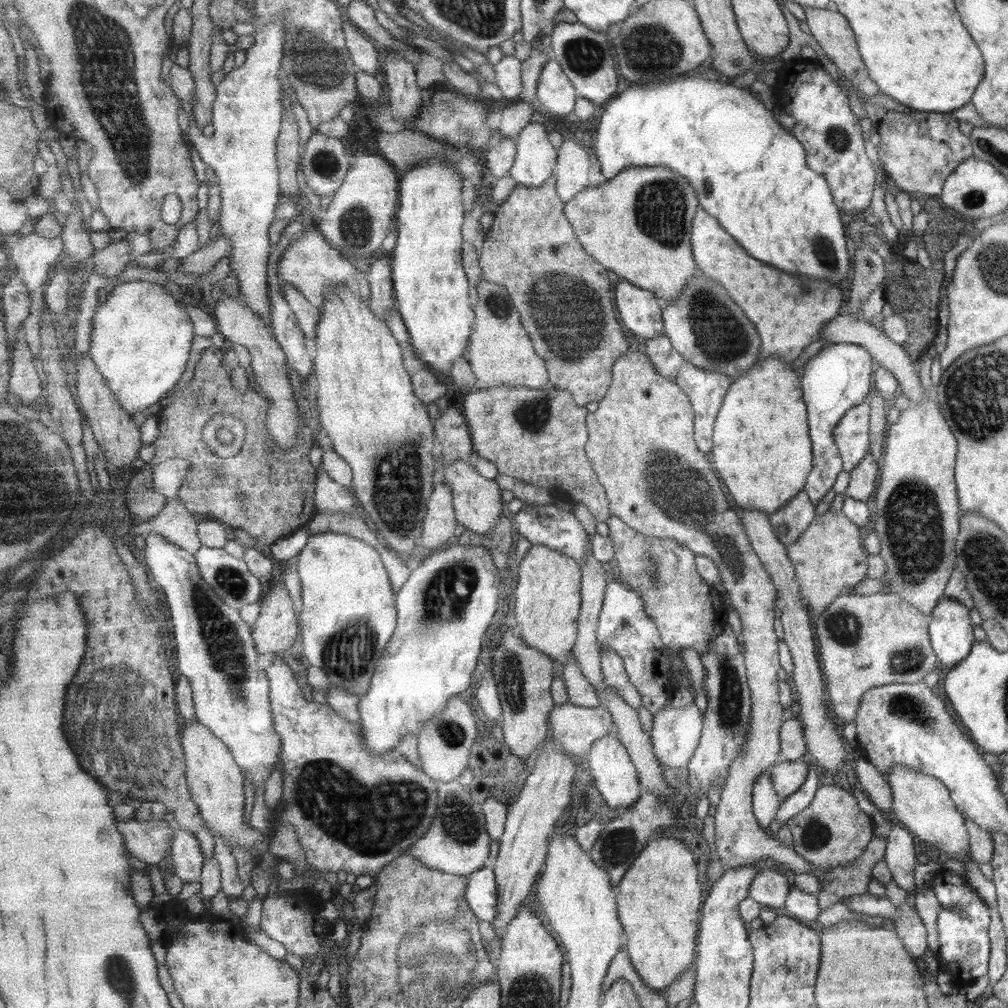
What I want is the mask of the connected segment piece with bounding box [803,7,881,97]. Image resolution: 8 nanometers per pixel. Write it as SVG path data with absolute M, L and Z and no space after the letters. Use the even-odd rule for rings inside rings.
M804 7L806 13L806 23L810 27L811 35L816 39L816 42L821 46L823 52L829 56L834 64L833 68L836 71L842 72L846 77L847 84L853 90L861 90L868 97L880 94L879 86L870 78L868 70L856 44L855 34L846 18L834 7L828 9L820 9L816 7Z

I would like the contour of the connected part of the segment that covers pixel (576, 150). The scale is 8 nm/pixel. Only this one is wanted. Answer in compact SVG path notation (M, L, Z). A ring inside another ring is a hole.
M576 138L564 140L555 171L564 202L569 203L591 186L592 155L593 148L581 145Z

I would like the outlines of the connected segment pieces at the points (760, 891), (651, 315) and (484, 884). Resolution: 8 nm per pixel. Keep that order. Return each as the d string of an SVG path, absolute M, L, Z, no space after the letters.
M762 868L751 882L749 895L764 908L781 912L784 909L790 886L787 878L774 868Z
M620 278L616 286L620 314L628 328L636 335L655 339L667 334L665 302L659 295Z
M492 864L471 876L468 894L471 908L482 921L494 924L501 916L499 883Z

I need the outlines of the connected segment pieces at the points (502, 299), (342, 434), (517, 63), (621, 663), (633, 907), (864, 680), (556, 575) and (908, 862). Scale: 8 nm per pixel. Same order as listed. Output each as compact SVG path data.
M485 278L475 288L476 328L471 336L471 348L468 350L466 358L473 368L478 390L499 388L502 385L529 386L529 388L541 390L551 383L547 359L542 358L539 351L536 350L535 342L528 330L524 328L522 316L514 302L506 287Z
M342 285L340 289L328 289L328 302L326 307L322 308L322 310L322 321L320 321L320 327L318 327L319 353L315 358L315 375L319 385L318 414L320 416L320 425L328 432L329 437L333 441L335 451L340 453L340 455L353 466L355 481L352 487L358 499L362 502L362 505L364 505L366 513L374 520L379 532L387 540L389 548L407 559L411 556L412 550L422 544L424 522L427 520L429 503L434 494L435 484L439 479L441 470L441 466L436 462L436 458L434 458L434 454L432 454L434 445L438 442L435 425L432 424L432 420L430 420L429 406L414 392L415 384L413 383L413 376L410 376L410 372L406 370L404 352L402 352L402 346L400 346L398 338L394 336L394 332L392 332L392 328L388 326L388 322L382 319L382 317L378 317L378 315L372 311L372 307L366 302L364 297L358 296L348 285Z
M504 56L494 66L496 84L506 98L520 98L524 94L523 62L516 56Z
M603 648L602 667L606 673L606 683L616 687L634 708L638 709L644 706L644 696L630 678L624 657L619 652L614 648Z
M660 837L648 844L617 889L620 898L619 916L627 931L626 944L632 962L643 980L655 990L668 992L679 976L688 970L698 956L700 940L700 870L694 852L686 842L674 837Z
M894 593L841 594L821 612L813 624L825 691L830 696L827 702L834 714L845 723L854 722L862 696L867 690L888 684L920 682L926 674L939 668L939 660L930 644L929 616Z
M533 545L520 566L520 580L515 591L516 612L522 624L522 636L529 646L548 653L561 664L568 662L568 654L573 653L579 640L580 615L583 612L583 565L572 555L562 553L548 545Z
M902 824L892 825L886 837L886 854L884 860L892 873L892 879L901 889L906 890L911 899L916 894L914 868L917 866L915 854L916 839Z

